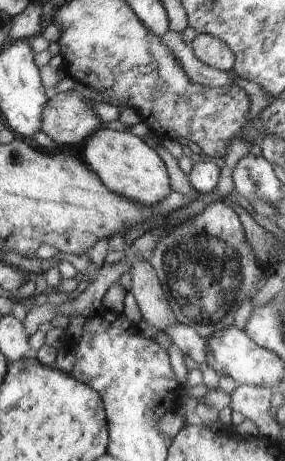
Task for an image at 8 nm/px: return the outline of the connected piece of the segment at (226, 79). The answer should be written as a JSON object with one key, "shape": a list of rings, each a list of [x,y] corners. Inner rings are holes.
{"shape":[[[169,30],[162,38],[162,42],[169,47],[183,66],[184,72],[196,84],[210,88],[232,86],[232,75],[226,71],[219,71],[201,63],[192,52],[189,45],[182,40],[180,32]]]}

